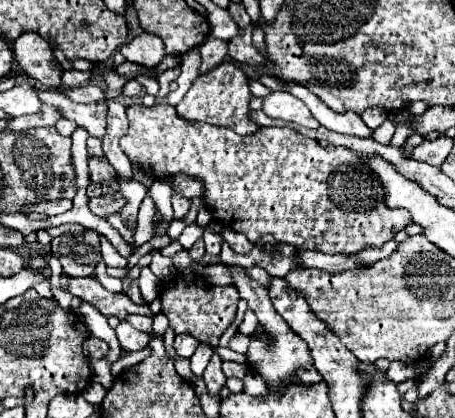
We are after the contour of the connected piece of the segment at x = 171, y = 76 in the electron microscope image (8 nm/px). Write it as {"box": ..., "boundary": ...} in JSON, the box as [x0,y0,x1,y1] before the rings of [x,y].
{"box":[157,66,181,98],"boundary":[[[177,66],[177,68],[171,68],[171,70],[167,70],[167,72],[163,72],[161,76],[159,76],[159,84],[161,84],[161,90],[159,90],[159,94],[157,94],[157,98],[165,98],[167,94],[169,94],[169,84],[179,76],[179,72],[181,72],[181,68]]]}

